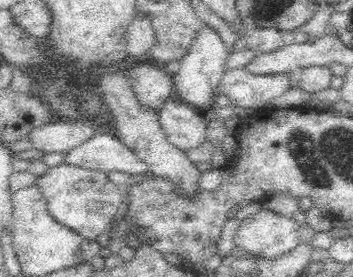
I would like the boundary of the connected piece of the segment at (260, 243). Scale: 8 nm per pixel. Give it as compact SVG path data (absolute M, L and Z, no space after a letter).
M261 209L240 220L234 235L235 247L262 259L278 259L299 244L300 228L294 218Z

